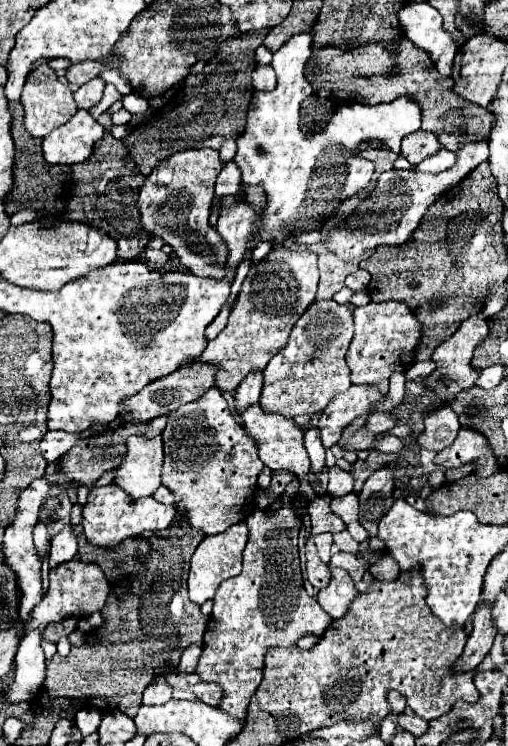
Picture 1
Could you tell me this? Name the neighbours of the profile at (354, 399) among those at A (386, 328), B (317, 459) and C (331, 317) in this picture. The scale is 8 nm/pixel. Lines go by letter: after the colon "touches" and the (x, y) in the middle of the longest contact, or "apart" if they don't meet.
A: touches (370, 384)
B: touches (320, 435)
C: touches (333, 398)

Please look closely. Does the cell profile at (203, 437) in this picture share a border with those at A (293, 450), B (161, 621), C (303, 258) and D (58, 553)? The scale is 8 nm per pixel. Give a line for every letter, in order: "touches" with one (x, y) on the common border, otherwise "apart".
A: touches (252, 440)
B: touches (188, 523)
C: touches (222, 391)
D: apart

